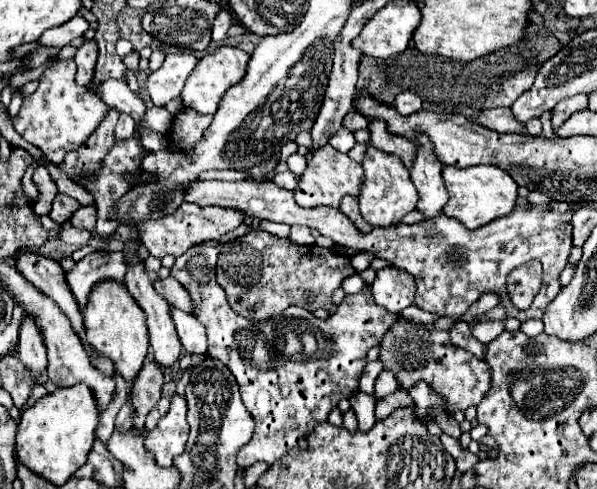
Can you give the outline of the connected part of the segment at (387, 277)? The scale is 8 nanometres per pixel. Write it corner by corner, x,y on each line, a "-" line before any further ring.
383,268
371,284
373,298
379,306
393,314
415,304
415,278
397,268

